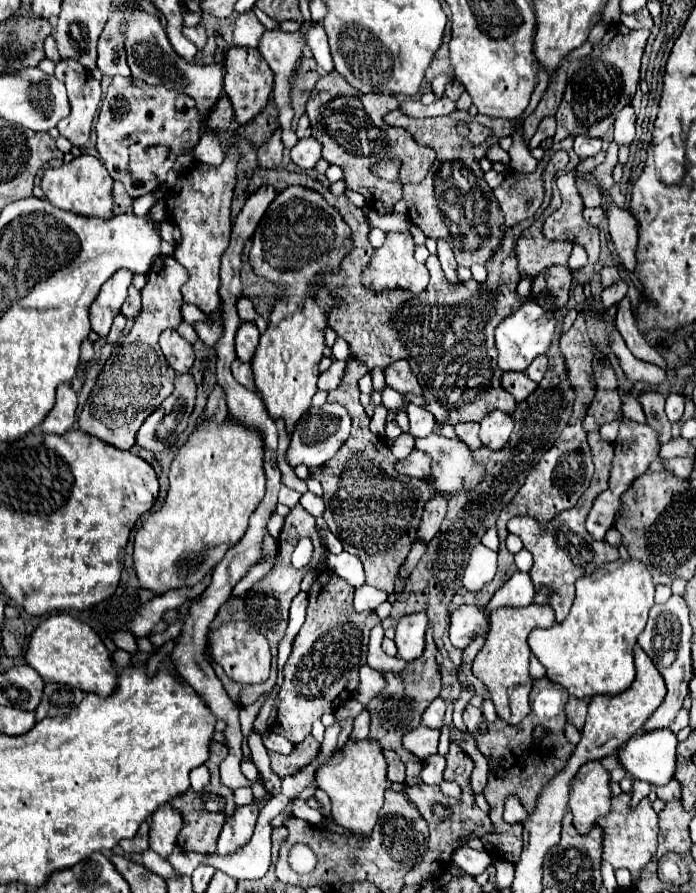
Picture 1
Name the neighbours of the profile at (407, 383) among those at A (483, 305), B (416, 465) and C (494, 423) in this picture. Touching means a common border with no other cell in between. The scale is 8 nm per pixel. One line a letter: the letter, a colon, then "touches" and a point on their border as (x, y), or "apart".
A: touches (411, 370)
B: apart
C: apart

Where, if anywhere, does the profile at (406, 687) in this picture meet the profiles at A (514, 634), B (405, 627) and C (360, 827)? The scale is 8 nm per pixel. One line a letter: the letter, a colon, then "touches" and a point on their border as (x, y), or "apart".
A: apart
B: touches (424, 646)
C: touches (378, 741)

